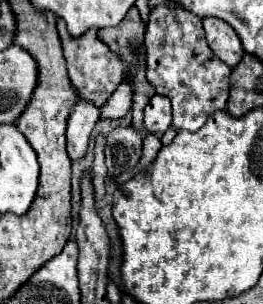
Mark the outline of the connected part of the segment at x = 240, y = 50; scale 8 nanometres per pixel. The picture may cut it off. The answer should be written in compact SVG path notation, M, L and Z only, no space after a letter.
M206 17L204 31L206 31L206 39L208 39L210 49L228 67L234 67L240 63L240 59L244 55L244 47L240 43L240 37L236 35L236 31L226 21L220 21L218 17Z

